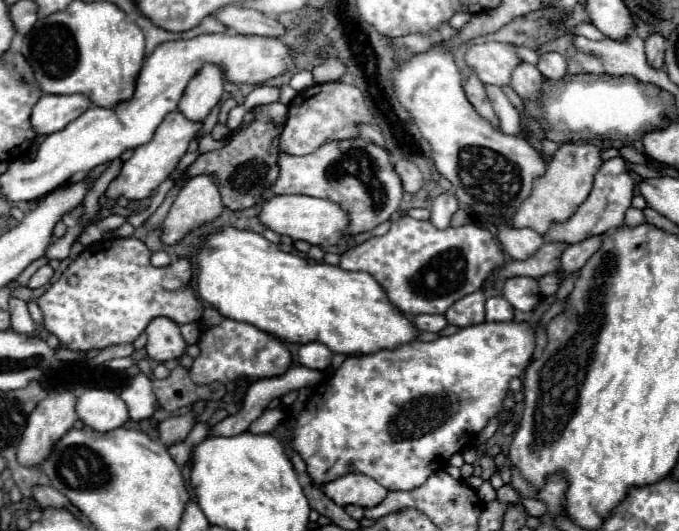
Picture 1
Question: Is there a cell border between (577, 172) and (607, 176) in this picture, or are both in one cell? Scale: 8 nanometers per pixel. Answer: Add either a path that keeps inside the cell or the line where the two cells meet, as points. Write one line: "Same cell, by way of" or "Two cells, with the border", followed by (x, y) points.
Two cells, with the border (542, 235), (547, 232), (553, 222), (564, 222), (575, 213), (575, 210), (591, 193), (595, 174), (597, 174), (604, 162)

